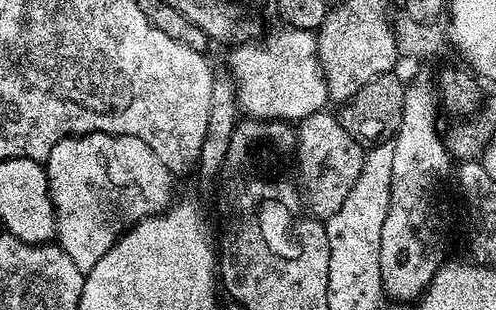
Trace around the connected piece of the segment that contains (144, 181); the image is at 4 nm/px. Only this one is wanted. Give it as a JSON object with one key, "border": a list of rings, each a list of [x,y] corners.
{"border":[[[81,133],[64,137],[46,162],[48,190],[56,212],[56,236],[62,251],[85,274],[114,247],[121,233],[173,204],[171,169],[134,135]]]}

